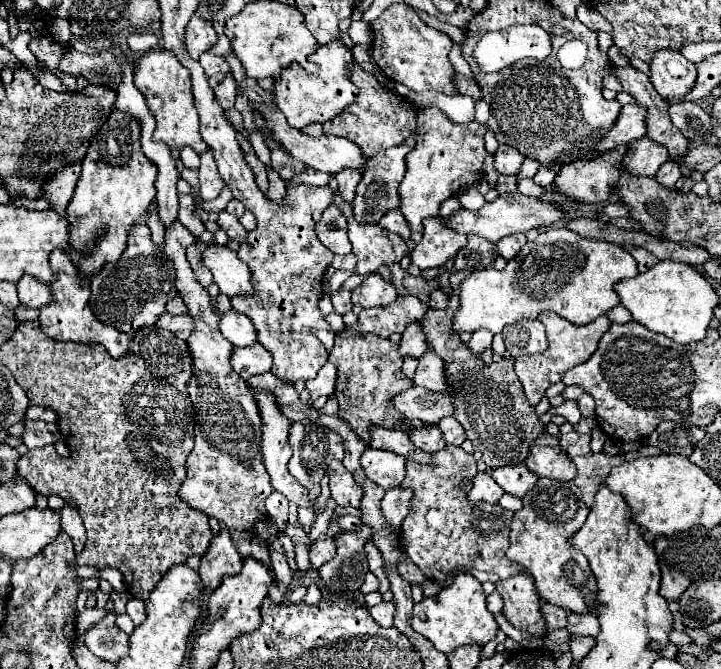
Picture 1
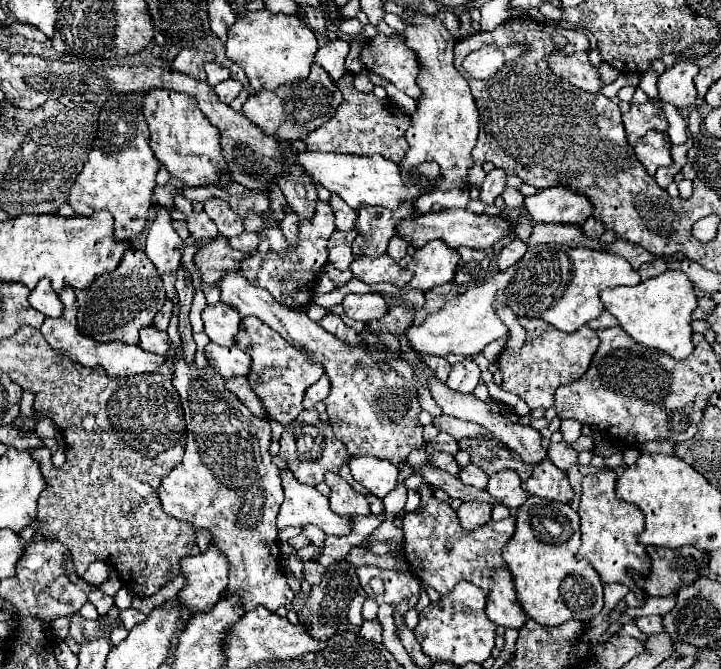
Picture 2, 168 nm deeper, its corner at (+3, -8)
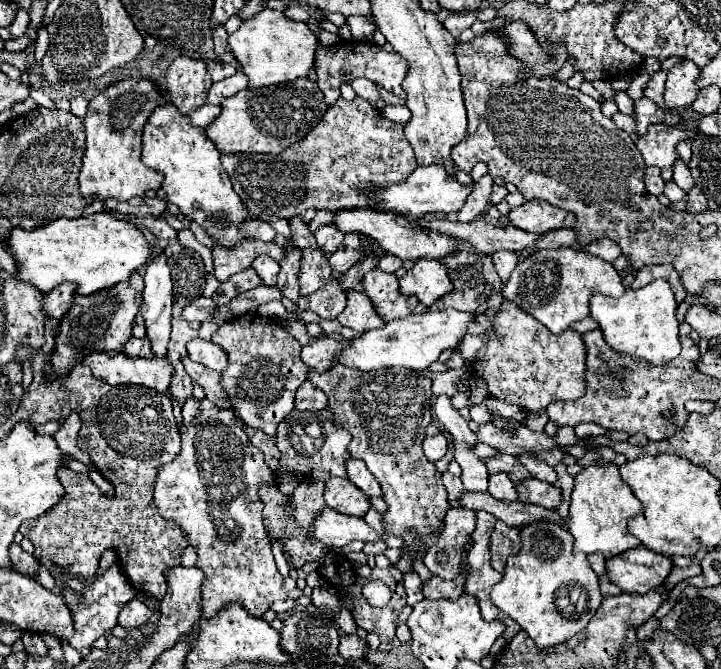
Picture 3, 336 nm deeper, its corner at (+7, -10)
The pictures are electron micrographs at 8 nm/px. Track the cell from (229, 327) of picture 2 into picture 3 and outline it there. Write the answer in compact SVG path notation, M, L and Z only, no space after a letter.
M198 297L198 299L194 299L190 305L184 307L182 317L184 317L188 323L192 323L192 321L204 323L204 321L212 319L214 309L216 309L216 303L214 303L212 299L208 299L208 297Z

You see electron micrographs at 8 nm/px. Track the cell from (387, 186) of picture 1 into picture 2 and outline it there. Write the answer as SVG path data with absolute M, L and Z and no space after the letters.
M404 201L398 209L386 209L378 205L360 205L356 219L356 241L352 243L354 255L378 257L386 253L388 239L396 233L396 225L416 215L416 207Z

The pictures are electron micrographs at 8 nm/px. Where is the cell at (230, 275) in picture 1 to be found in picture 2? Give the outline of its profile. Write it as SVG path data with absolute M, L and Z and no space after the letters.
M240 271L224 273L218 281L220 301L238 309L242 317L256 315L276 333L286 337L298 349L308 351L316 361L324 365L324 373L330 379L330 395L324 399L326 413L330 417L330 425L334 435L346 445L350 457L372 455L380 459L388 459L392 465L400 467L412 449L424 445L422 425L418 421L418 413L422 411L418 405L416 389L408 385L390 365L382 361L374 361L368 349L352 349L344 345L344 341L336 341L324 327L310 321L306 311L292 311L282 305L264 289L254 287Z

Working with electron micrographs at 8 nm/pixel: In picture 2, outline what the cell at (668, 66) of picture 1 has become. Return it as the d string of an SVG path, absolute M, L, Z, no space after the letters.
M680 61L674 67L666 69L658 77L658 93L664 103L676 105L680 109L688 109L696 101L696 87L694 87L694 75L698 73L698 67L694 63Z

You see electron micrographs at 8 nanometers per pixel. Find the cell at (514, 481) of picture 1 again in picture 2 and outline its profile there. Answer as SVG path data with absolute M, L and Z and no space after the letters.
M500 471L492 475L488 479L486 491L496 497L498 503L504 503L512 509L518 509L528 499L528 493L522 489L522 481L514 471Z

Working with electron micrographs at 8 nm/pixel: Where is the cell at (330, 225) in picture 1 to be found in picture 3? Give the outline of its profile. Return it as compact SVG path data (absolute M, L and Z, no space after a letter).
M348 233L344 235L344 241L340 243L338 251L330 255L330 267L334 273L346 273L352 265L356 265L366 253L370 251L370 247L364 247L360 241L360 235L356 233Z

